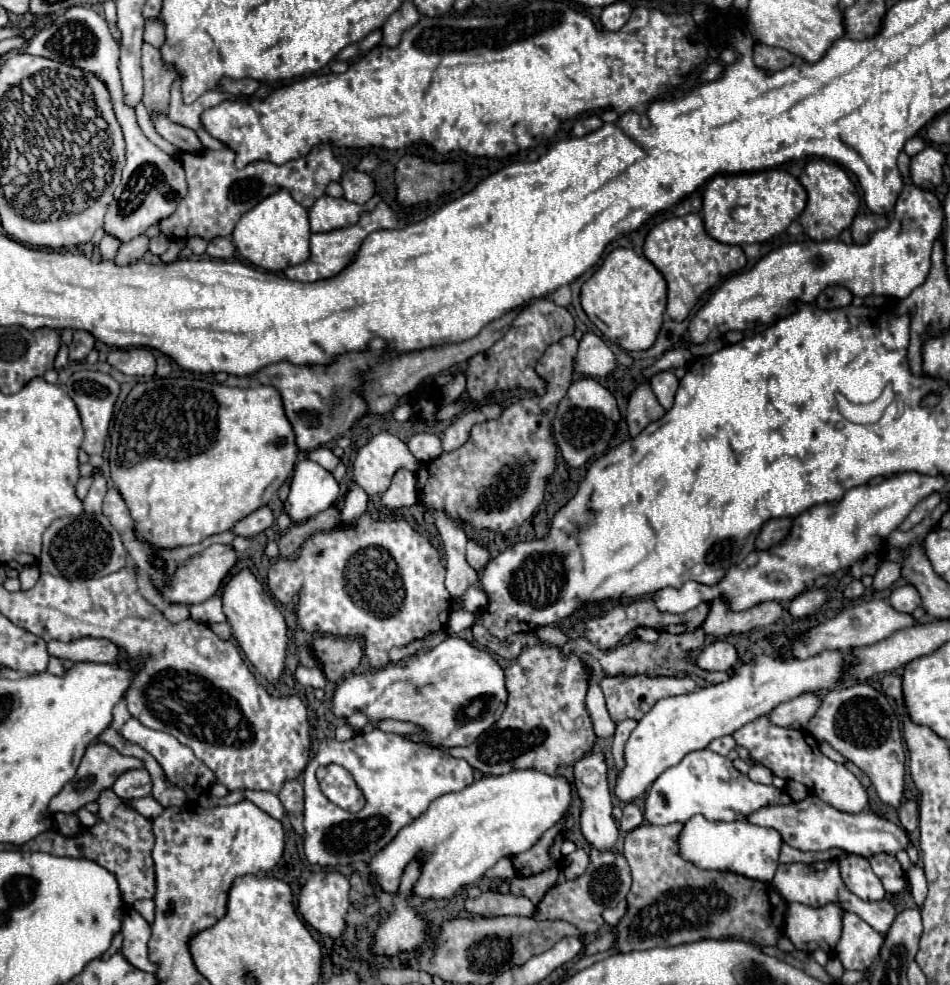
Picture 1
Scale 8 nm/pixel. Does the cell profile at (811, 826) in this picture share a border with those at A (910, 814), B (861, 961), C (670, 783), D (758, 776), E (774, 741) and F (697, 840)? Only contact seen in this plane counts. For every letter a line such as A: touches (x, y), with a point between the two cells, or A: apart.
A: touches (903, 829)
B: apart
C: touches (766, 805)
D: apart
E: touches (834, 806)
F: touches (767, 827)

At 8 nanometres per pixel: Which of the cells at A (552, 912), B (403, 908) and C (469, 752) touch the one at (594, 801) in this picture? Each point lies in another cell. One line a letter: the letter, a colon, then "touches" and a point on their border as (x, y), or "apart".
A: touches (600, 850)
B: apart
C: touches (583, 756)

